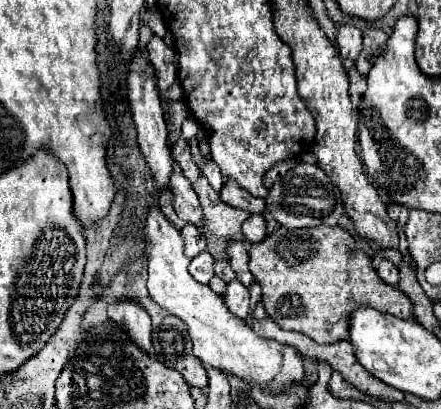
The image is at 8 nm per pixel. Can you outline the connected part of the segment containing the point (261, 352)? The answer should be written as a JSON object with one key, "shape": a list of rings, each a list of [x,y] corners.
{"shape":[[[151,206],[145,222],[145,248],[149,252],[149,296],[169,314],[181,318],[187,326],[189,338],[193,342],[193,354],[203,362],[205,368],[213,366],[223,372],[235,374],[245,382],[255,382],[259,386],[269,386],[269,390],[279,392],[285,386],[299,384],[303,378],[303,358],[291,348],[275,340],[257,336],[243,320],[229,312],[225,300],[215,294],[209,286],[199,284],[189,272],[189,258],[183,254],[183,240],[179,230],[165,218],[159,206]]]}

